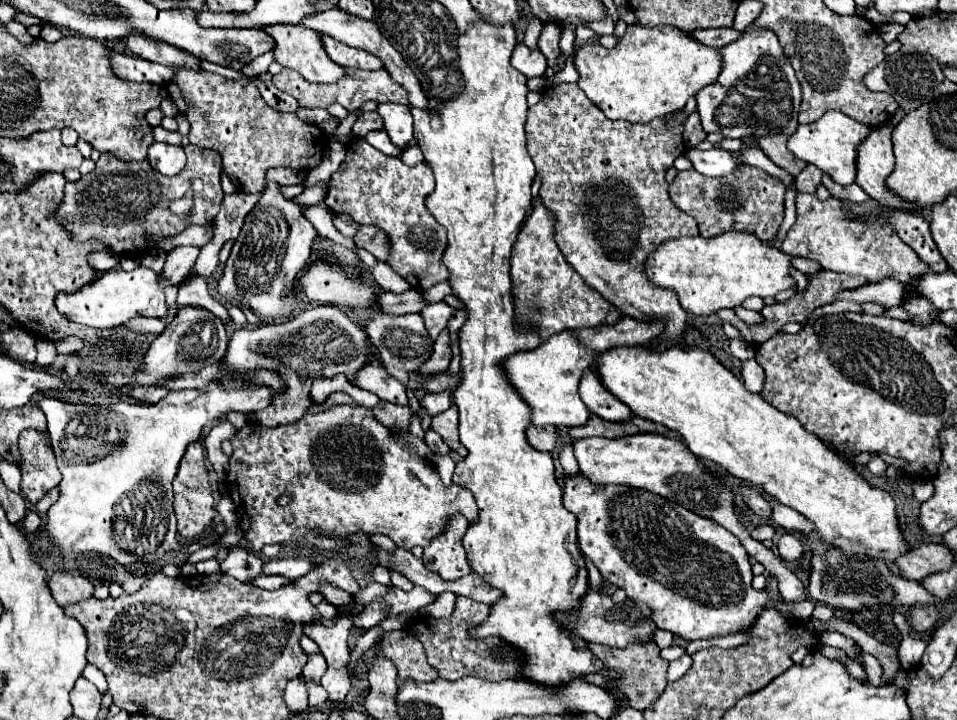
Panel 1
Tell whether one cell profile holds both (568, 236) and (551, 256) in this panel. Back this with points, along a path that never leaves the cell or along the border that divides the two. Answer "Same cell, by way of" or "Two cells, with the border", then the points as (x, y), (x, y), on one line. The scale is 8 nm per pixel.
Two cells, with the border (540, 194), (544, 205), (556, 216), (555, 240), (558, 247), (562, 250), (566, 261), (569, 261), (570, 265), (582, 276), (582, 279), (595, 290)

